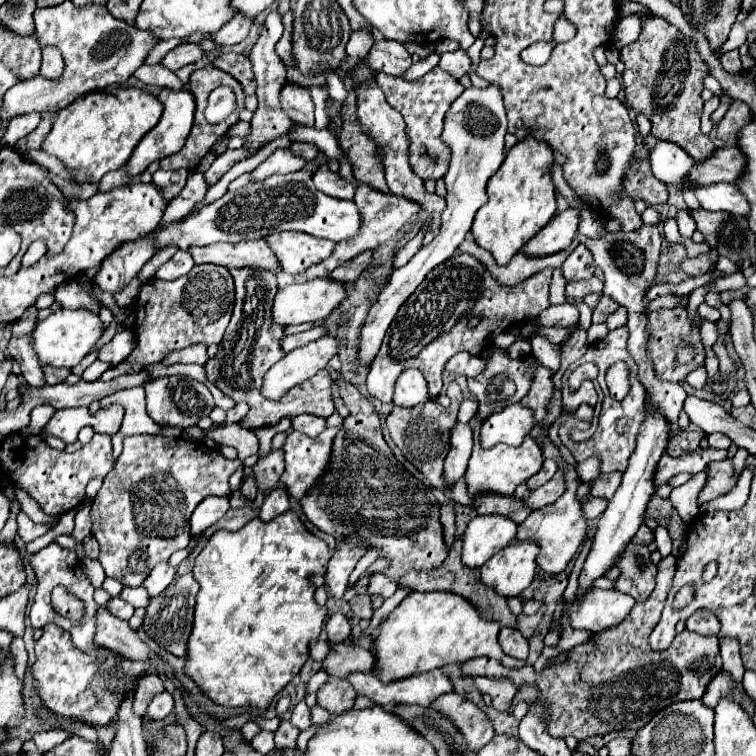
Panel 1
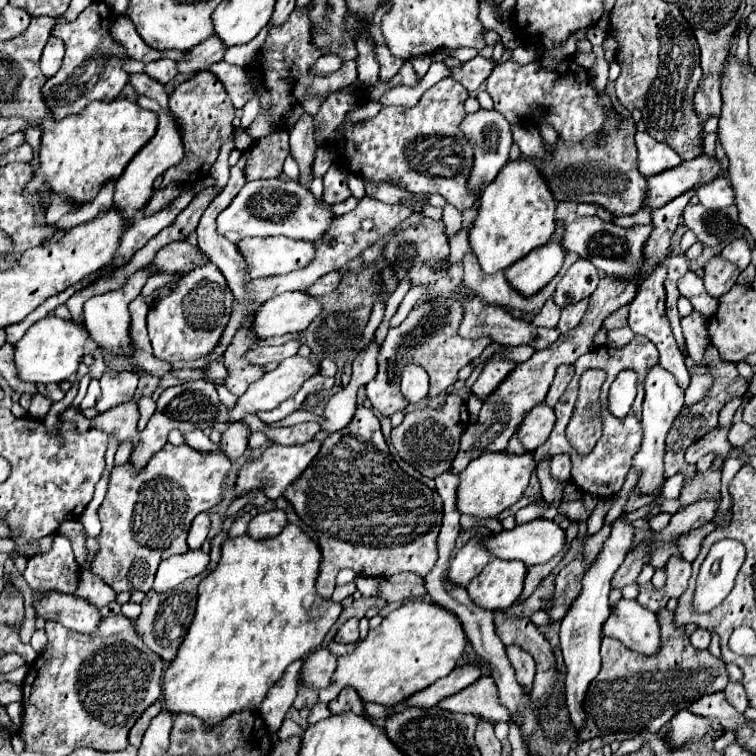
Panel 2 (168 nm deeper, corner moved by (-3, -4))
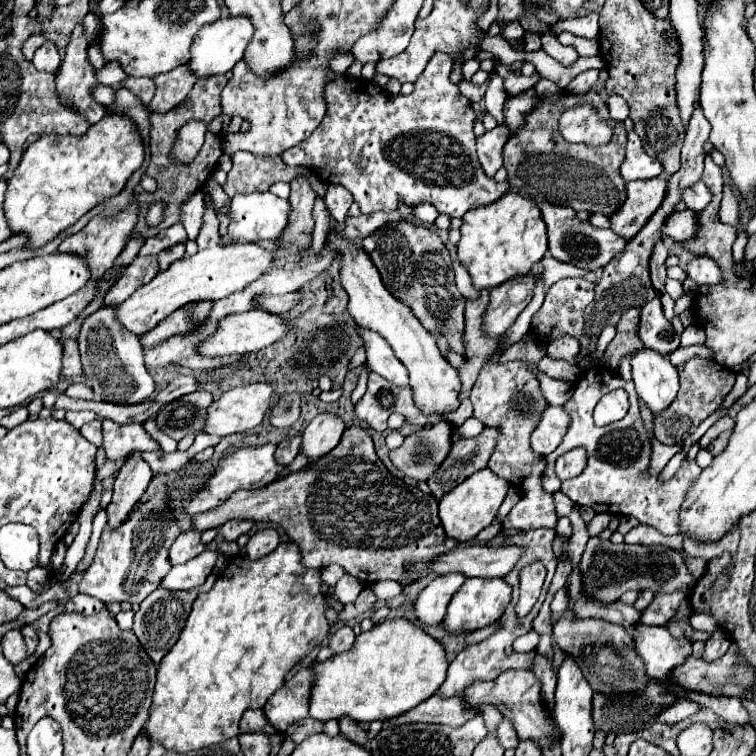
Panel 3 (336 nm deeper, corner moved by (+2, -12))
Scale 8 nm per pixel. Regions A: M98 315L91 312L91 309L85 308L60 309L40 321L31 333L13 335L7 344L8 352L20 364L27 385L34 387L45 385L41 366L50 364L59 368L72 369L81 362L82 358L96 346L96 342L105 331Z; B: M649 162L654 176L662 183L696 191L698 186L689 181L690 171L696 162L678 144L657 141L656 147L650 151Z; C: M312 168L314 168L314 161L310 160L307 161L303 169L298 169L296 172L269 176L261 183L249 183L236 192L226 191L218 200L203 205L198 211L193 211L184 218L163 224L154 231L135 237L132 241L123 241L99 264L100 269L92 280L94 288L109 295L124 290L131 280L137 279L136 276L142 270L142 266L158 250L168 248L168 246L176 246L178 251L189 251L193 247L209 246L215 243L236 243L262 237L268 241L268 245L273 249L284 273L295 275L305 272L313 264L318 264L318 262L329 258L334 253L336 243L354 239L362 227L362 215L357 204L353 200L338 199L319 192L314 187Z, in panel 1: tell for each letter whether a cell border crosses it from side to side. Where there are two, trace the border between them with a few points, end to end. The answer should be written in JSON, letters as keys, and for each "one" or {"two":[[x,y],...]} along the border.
{"A":{"two":[[31,333],[33,350],[41,365]]},"B":"one","C":{"two":[[264,238],[277,230],[295,230],[331,239],[335,243]]}}

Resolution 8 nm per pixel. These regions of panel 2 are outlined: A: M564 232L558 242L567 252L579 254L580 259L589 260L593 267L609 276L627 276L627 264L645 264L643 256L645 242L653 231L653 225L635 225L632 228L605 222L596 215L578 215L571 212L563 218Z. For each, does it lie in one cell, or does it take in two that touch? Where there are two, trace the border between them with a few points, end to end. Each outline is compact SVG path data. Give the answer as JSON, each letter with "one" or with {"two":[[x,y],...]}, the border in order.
{"A":"one"}

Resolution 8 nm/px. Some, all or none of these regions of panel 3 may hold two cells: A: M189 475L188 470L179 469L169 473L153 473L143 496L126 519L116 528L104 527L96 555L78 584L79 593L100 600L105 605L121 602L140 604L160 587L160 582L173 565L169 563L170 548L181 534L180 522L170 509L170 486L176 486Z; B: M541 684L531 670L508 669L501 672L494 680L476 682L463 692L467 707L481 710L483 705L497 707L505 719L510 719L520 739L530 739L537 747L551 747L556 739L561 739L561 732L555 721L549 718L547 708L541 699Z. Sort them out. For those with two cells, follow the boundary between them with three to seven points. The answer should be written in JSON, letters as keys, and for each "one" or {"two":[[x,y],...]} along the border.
{"A":"one","B":"one"}

